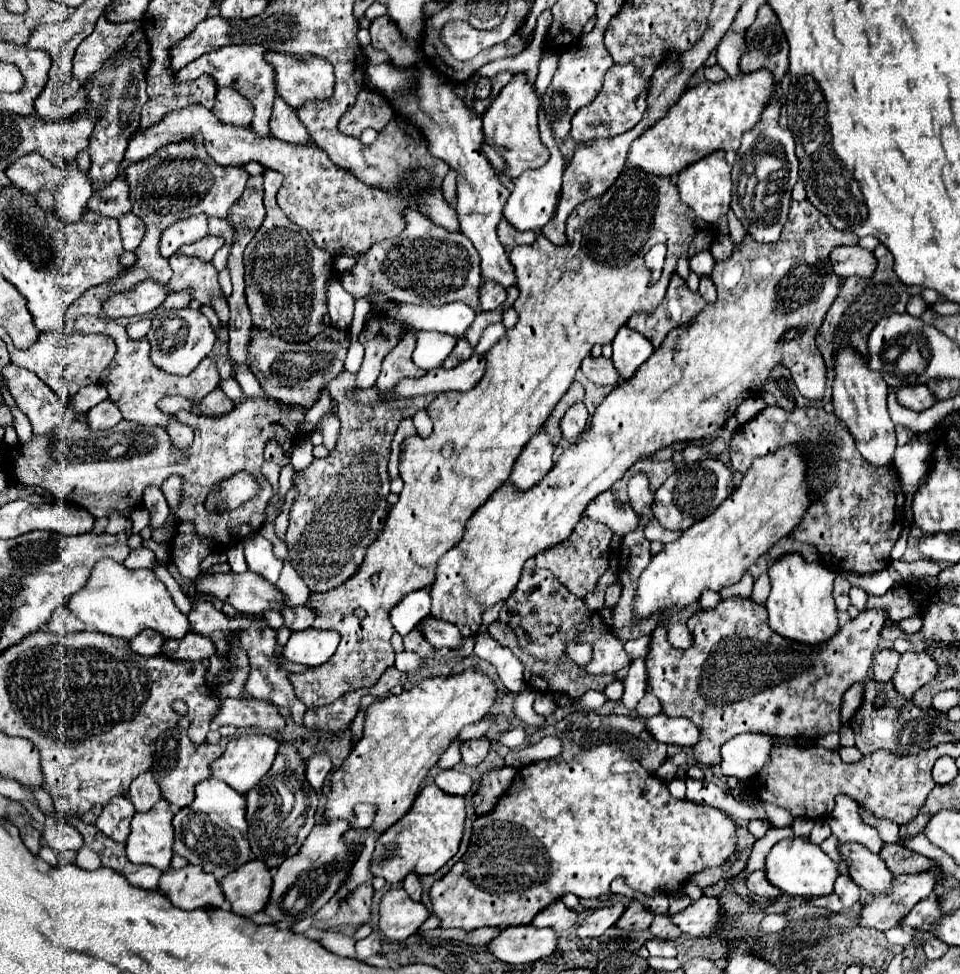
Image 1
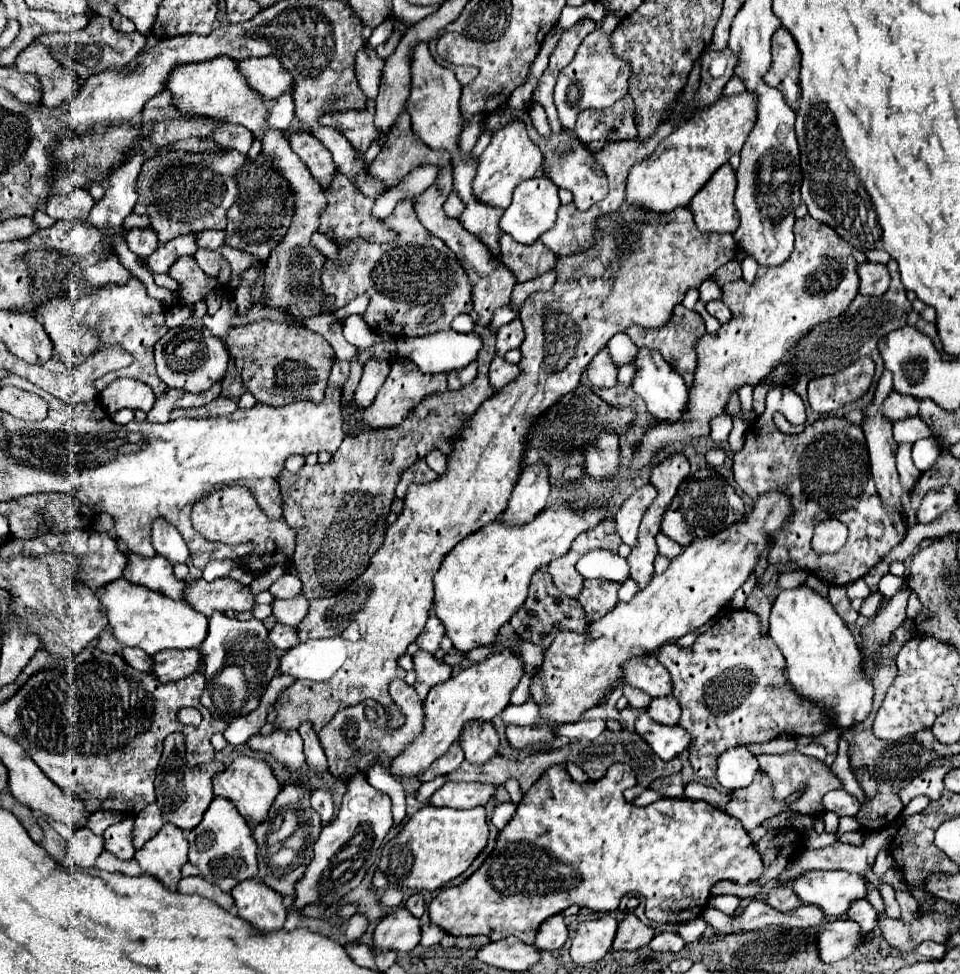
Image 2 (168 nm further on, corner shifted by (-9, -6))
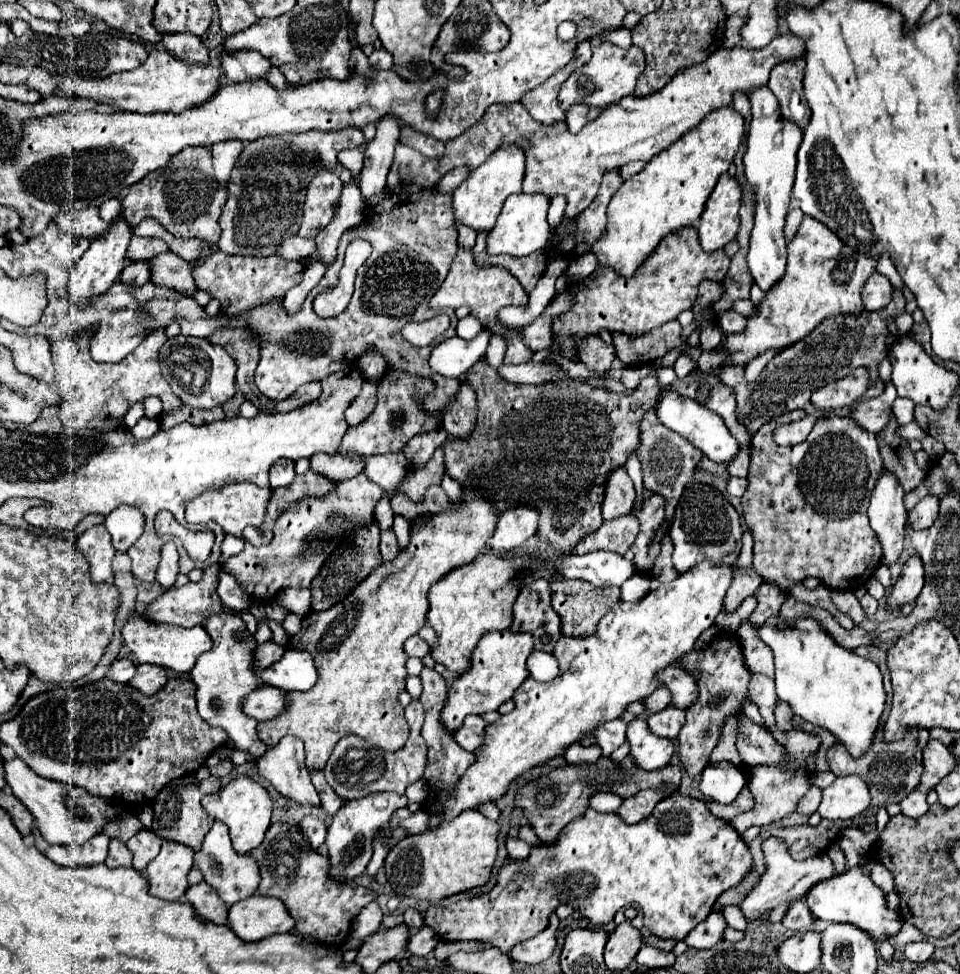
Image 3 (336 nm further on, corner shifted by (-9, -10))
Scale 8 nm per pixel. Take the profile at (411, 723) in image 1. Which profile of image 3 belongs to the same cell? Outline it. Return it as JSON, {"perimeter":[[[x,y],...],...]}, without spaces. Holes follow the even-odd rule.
{"perimeter":[[[492,631],[486,633],[472,653],[472,663],[466,673],[462,673],[448,689],[448,699],[440,713],[442,727],[452,735],[462,727],[466,715],[484,715],[496,711],[504,701],[512,699],[518,685],[528,677],[526,659],[534,651],[532,635],[512,633],[512,631]]]}

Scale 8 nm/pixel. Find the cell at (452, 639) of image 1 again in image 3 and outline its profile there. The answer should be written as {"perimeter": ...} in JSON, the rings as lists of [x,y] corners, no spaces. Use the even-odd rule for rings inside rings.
{"perimeter":[[[412,635],[412,637],[404,643],[404,651],[406,651],[406,655],[410,655],[410,657],[424,659],[424,657],[430,653],[430,647],[428,647],[428,643],[426,643],[420,635]]]}

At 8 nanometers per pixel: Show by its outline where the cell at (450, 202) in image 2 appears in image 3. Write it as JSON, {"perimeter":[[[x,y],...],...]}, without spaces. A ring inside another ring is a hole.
{"perimeter":[[[456,223],[456,231],[458,231],[458,243],[462,247],[474,247],[476,241],[476,231],[464,223]]]}

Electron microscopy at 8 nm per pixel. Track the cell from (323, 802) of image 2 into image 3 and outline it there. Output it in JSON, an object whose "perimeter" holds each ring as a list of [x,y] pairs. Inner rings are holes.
{"perimeter":[[[308,815],[308,817],[304,817],[300,821],[300,827],[302,827],[304,835],[308,837],[312,849],[318,849],[324,843],[324,839],[326,839],[326,825],[324,825],[324,821],[320,817]]]}

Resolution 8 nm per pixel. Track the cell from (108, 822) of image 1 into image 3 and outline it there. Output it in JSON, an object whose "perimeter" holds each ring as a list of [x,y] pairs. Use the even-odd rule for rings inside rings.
{"perimeter":[[[110,839],[110,851],[104,863],[108,867],[132,867],[132,853],[120,839]]]}

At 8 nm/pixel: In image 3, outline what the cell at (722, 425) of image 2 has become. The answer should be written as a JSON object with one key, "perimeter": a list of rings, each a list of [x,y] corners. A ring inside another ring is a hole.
{"perimeter":[[[664,391],[658,399],[658,407],[656,407],[656,415],[662,421],[662,425],[666,425],[668,429],[680,433],[682,437],[686,437],[694,447],[698,447],[704,455],[708,455],[712,461],[716,463],[726,463],[732,461],[734,455],[738,453],[738,443],[732,437],[732,433],[728,431],[728,427],[724,425],[724,419],[708,409],[704,409],[700,403],[682,397],[680,393],[674,391]]]}

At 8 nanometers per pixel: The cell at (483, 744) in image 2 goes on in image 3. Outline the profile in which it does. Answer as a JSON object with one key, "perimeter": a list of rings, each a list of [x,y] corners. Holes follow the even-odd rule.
{"perimeter":[[[468,715],[464,725],[454,733],[454,741],[466,751],[478,751],[484,743],[486,735],[486,721],[478,715]]]}

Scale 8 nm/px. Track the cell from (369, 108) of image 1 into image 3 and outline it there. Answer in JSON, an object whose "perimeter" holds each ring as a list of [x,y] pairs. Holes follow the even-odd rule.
{"perimeter":[[[344,127],[340,131],[316,131],[310,129],[306,133],[288,133],[282,137],[264,137],[248,143],[232,169],[232,177],[228,181],[228,201],[222,209],[220,227],[222,227],[222,251],[248,251],[256,257],[270,257],[282,245],[284,239],[290,239],[298,233],[302,223],[302,203],[300,191],[296,187],[304,183],[304,175],[308,167],[330,167],[342,183],[352,181],[352,173],[342,167],[336,155],[344,149],[362,147],[364,133],[356,127]],[[326,135],[326,143],[324,143]],[[324,145],[324,147],[322,147]],[[308,157],[312,161],[308,163]]]}

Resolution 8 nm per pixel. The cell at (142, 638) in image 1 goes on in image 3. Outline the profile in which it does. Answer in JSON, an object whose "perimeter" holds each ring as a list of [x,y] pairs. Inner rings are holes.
{"perimeter":[[[130,659],[112,661],[110,671],[108,671],[108,677],[112,677],[114,681],[120,681],[120,683],[128,683],[134,675],[136,675],[136,665]]]}

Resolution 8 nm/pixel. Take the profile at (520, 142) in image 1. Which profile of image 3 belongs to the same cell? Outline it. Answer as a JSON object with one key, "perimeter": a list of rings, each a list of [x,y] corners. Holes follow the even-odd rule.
{"perimeter":[[[502,145],[498,147],[480,167],[476,167],[470,177],[454,191],[454,221],[460,221],[476,231],[490,231],[496,223],[504,199],[512,193],[522,193],[526,173],[526,153],[520,145]]]}

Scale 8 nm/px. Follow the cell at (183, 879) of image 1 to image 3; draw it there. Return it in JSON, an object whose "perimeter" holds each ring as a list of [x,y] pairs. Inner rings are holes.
{"perimeter":[[[198,883],[192,885],[186,893],[186,901],[194,905],[196,913],[216,925],[224,925],[228,921],[228,907],[224,905],[224,901],[220,899],[220,895],[216,893],[216,889],[212,889],[208,883]]]}

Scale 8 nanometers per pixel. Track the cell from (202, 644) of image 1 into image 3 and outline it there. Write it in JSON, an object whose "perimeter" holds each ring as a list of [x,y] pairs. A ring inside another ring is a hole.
{"perimeter":[[[144,663],[144,665],[138,665],[138,673],[130,685],[140,689],[144,695],[154,695],[166,685],[166,681],[168,681],[168,671],[164,667]]]}

